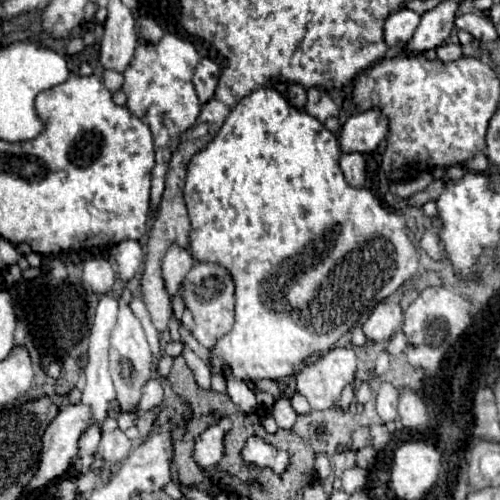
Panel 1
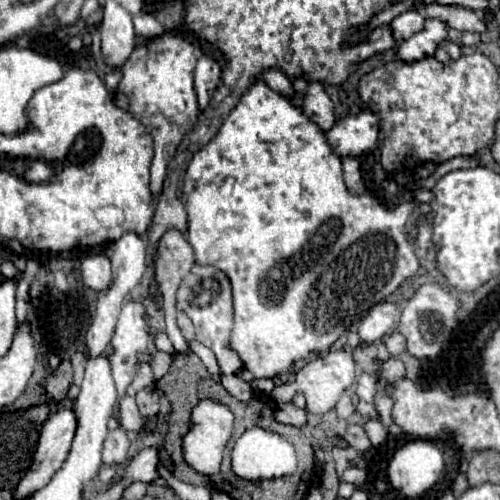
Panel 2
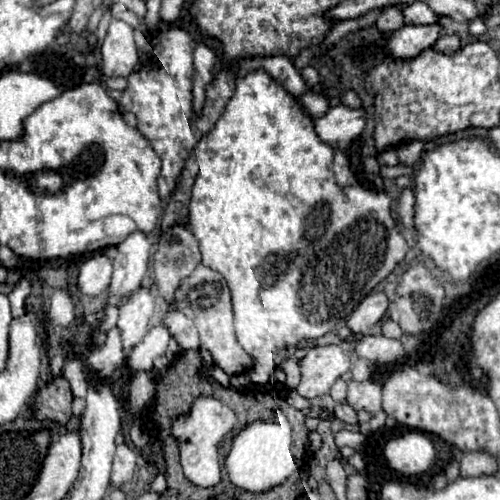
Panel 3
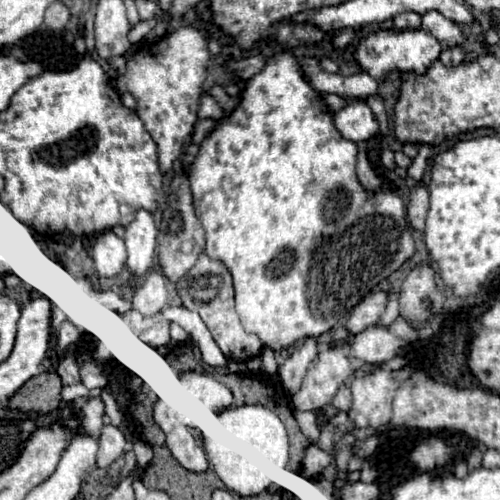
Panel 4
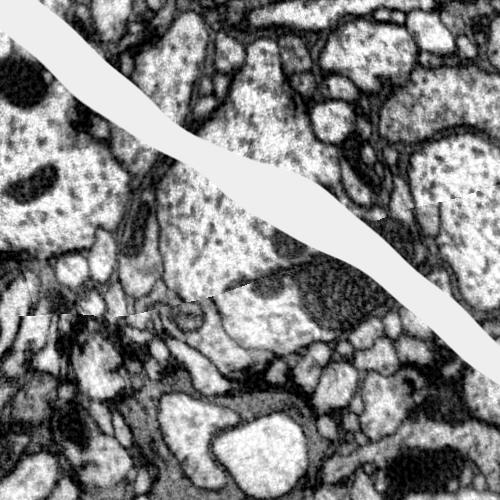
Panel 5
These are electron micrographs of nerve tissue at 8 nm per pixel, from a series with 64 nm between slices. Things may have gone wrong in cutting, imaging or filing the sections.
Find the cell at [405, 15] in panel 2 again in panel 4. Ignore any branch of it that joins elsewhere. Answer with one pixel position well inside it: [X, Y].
[450, 34]

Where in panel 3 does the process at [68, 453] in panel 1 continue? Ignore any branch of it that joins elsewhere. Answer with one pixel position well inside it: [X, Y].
[62, 466]

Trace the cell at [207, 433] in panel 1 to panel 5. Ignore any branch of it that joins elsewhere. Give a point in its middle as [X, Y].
[188, 425]

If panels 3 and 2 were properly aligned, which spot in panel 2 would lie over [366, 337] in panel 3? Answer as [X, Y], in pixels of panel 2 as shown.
[370, 348]

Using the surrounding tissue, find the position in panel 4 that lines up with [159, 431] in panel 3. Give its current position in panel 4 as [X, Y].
[149, 416]

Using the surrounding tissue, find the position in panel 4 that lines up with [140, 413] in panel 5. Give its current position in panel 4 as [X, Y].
[132, 401]

